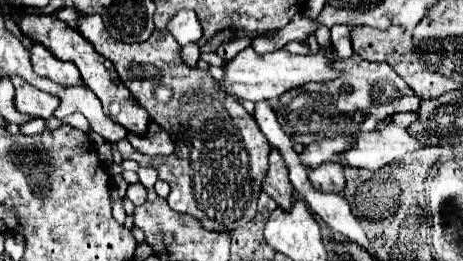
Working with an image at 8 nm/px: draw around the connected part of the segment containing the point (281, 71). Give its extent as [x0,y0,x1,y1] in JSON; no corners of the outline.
[219,46,339,102]

